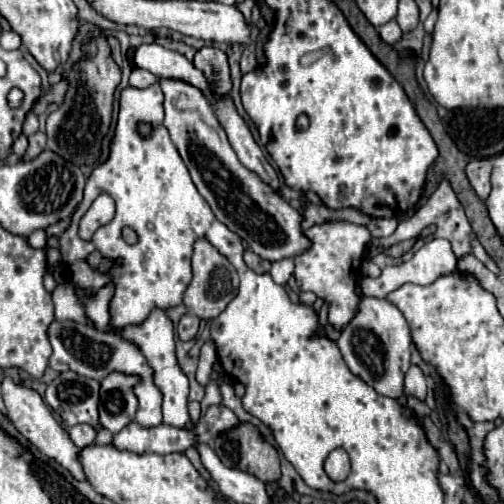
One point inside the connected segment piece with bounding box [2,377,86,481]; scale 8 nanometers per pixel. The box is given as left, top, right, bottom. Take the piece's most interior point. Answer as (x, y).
(27, 411)

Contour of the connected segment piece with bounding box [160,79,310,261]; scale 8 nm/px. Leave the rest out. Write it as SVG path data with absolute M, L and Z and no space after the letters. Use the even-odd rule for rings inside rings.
M160 79L160 87L164 91L164 127L188 167L198 193L208 201L216 219L266 261L286 259L306 251L310 239L302 235L302 215L274 189L262 183L258 175L242 167L206 95L182 79Z

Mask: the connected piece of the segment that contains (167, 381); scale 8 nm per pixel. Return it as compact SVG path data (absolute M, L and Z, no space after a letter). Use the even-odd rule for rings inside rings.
M154 309L150 313L150 317L142 325L124 327L124 329L118 331L118 335L122 335L126 341L136 343L142 349L142 353L146 355L150 367L154 369L154 383L156 383L156 387L164 395L164 403L162 403L164 423L166 425L172 425L172 427L184 427L184 429L190 429L192 431L194 429L194 421L188 415L188 379L180 371L178 363L176 363L174 327L172 327L172 321L166 317L166 313L162 309Z

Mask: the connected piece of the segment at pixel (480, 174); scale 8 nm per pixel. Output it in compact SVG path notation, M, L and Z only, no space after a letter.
M472 159L466 166L466 175L476 191L476 195L486 201L490 195L490 173L492 173L492 163L490 159Z

